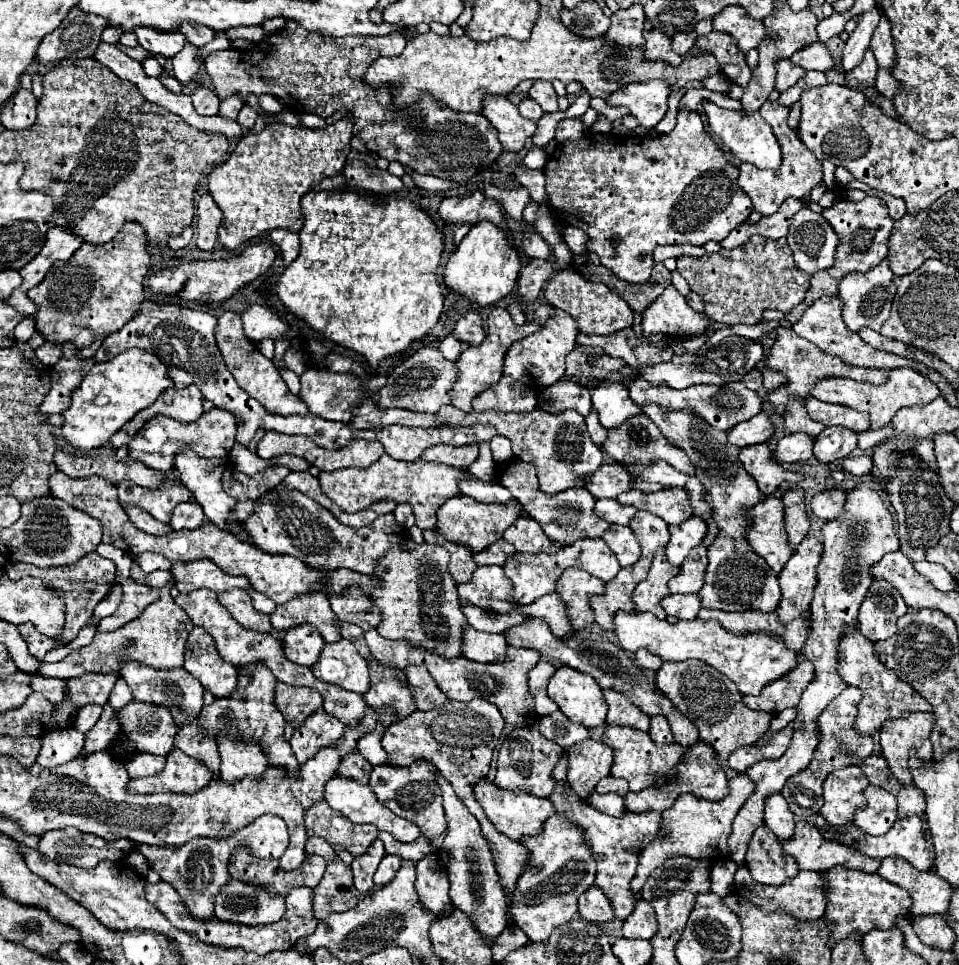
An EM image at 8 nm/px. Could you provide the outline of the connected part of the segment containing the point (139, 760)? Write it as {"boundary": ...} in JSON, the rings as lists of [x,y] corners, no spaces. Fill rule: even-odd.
{"boundary":[[[136,753],[128,763],[126,769],[130,773],[130,777],[150,777],[154,773],[162,771],[166,757],[158,757],[158,755],[150,755],[150,753]]]}

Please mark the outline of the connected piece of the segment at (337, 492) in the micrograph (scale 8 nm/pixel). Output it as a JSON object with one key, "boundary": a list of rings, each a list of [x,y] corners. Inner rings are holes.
{"boundary":[[[384,453],[376,463],[372,463],[366,469],[350,467],[350,469],[338,469],[332,473],[320,473],[318,481],[322,485],[322,491],[346,513],[362,511],[380,499],[394,499],[394,501],[412,505],[414,515],[416,515],[416,525],[420,529],[434,529],[436,511],[450,497],[458,495],[458,479],[464,475],[470,475],[470,473],[462,469],[450,469],[448,465],[430,463],[424,459],[396,461]]]}

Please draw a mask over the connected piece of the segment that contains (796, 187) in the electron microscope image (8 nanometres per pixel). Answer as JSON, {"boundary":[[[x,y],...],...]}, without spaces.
{"boundary":[[[766,101],[760,107],[760,115],[764,117],[766,123],[770,123],[770,127],[774,129],[774,135],[778,137],[780,149],[782,149],[782,165],[776,171],[760,171],[758,167],[750,165],[750,163],[742,163],[740,165],[740,177],[738,177],[738,185],[752,197],[754,209],[762,215],[772,215],[780,209],[780,205],[784,203],[784,199],[788,197],[796,197],[802,199],[806,195],[810,195],[810,191],[822,183],[822,165],[820,161],[808,151],[808,147],[794,135],[794,131],[788,127],[788,113],[790,107],[784,107],[776,101]]]}

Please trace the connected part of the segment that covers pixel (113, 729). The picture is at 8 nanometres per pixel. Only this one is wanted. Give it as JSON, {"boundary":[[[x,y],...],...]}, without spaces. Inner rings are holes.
{"boundary":[[[106,703],[98,723],[85,734],[84,751],[94,753],[105,750],[116,739],[118,731],[120,731],[118,717],[116,713],[110,713],[110,703]]]}

